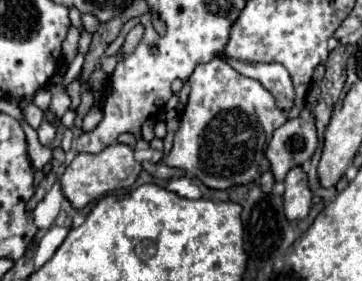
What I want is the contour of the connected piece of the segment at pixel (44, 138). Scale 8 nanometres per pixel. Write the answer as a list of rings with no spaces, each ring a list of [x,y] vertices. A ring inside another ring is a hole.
[[[42,121],[40,129],[38,129],[38,137],[40,137],[40,143],[42,145],[50,147],[54,143],[54,139],[56,139],[56,129],[52,125],[48,125],[46,121]]]

